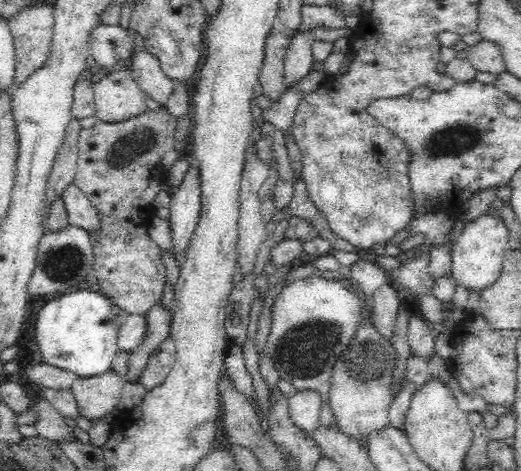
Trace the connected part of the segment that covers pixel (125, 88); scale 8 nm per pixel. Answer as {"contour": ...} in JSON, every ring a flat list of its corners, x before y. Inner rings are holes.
{"contour":[[127,67,106,73,93,86,97,119,118,123,149,109,145,93,134,81,131,69]]}

